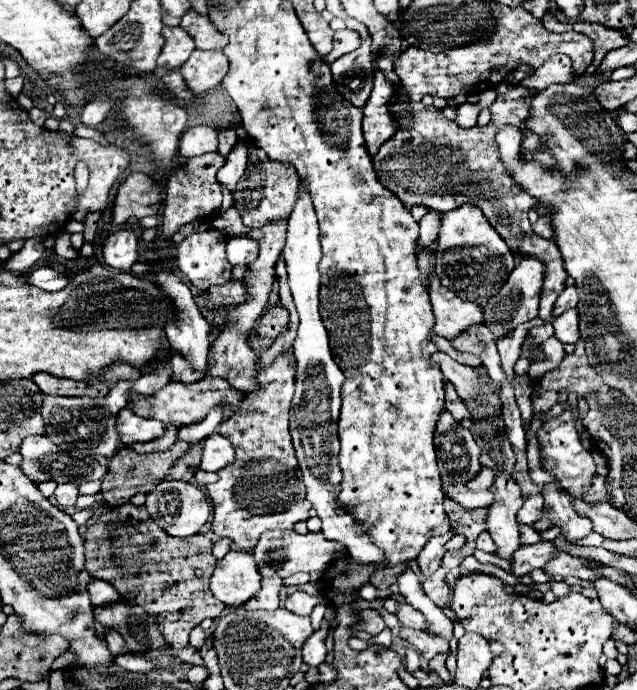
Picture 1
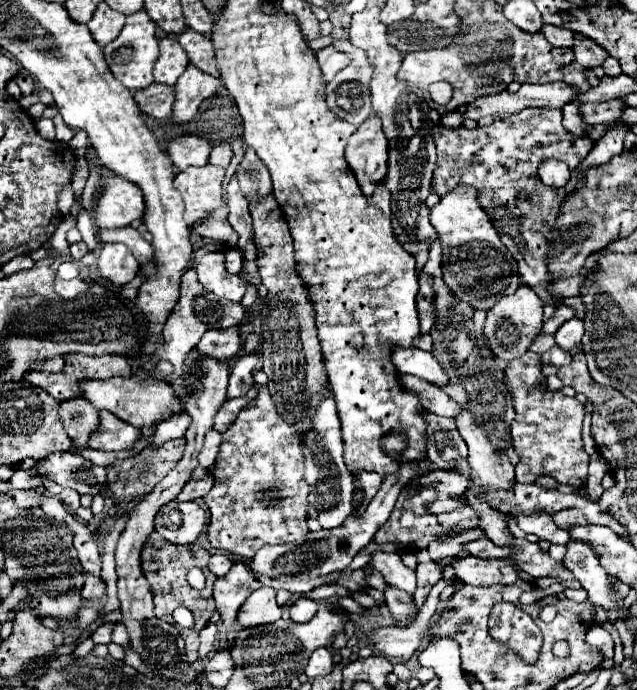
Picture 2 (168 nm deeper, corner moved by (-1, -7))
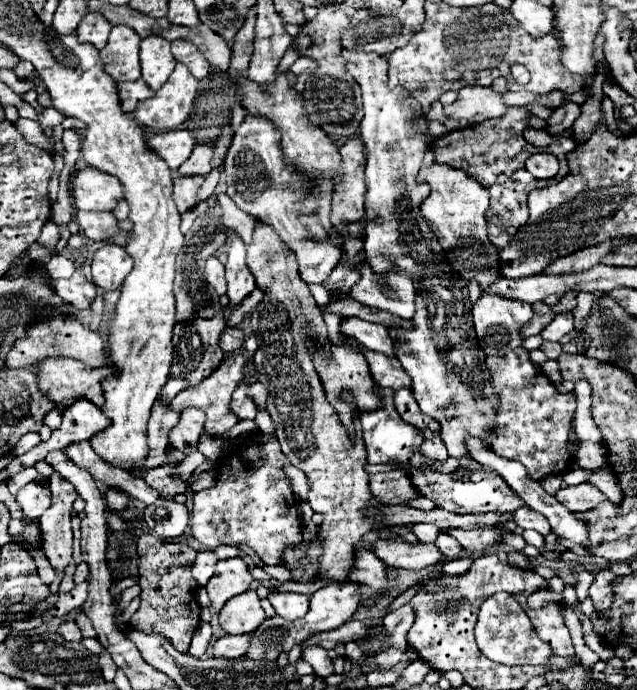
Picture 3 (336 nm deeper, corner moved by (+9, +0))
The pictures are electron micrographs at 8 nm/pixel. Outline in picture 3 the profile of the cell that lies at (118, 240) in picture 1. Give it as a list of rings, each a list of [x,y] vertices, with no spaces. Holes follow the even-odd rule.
[[[108,243],[94,253],[92,283],[104,291],[118,289],[132,269],[132,259],[124,247]]]

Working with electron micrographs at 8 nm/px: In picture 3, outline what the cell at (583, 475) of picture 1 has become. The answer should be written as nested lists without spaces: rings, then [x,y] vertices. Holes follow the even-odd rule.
[[[524,347],[512,349],[504,357],[488,357],[486,367],[492,373],[494,389],[500,395],[496,431],[488,437],[490,449],[496,455],[522,463],[536,481],[544,479],[548,473],[566,473],[572,465],[568,435],[576,409],[574,393],[560,393],[546,375],[532,365]]]

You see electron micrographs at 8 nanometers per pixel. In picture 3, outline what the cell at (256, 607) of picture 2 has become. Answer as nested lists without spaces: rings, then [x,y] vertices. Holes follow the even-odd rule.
[[[248,589],[242,595],[236,595],[220,611],[220,625],[230,635],[252,633],[264,619],[266,619],[266,613],[254,589]]]

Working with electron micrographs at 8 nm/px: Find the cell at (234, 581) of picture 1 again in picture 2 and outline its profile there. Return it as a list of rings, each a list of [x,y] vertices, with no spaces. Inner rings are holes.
[[[236,562],[232,570],[224,576],[218,578],[214,584],[214,600],[216,608],[222,614],[224,624],[236,622],[236,614],[244,600],[262,584],[252,576],[248,566],[244,562]]]

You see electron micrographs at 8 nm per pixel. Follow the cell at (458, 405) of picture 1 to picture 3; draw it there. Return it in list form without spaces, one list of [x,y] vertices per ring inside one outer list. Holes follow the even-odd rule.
[[[362,347],[362,353],[366,355],[366,361],[370,363],[370,371],[374,375],[374,381],[380,387],[386,389],[402,389],[402,387],[412,387],[410,385],[410,377],[406,375],[406,371],[402,371],[402,365],[396,357],[386,357],[386,355],[378,355],[376,351],[370,351],[366,347]]]

